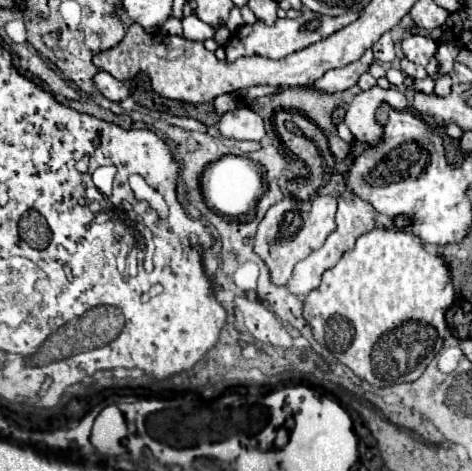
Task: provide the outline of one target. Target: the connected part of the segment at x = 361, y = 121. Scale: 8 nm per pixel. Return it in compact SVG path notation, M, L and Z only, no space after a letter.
M372 86L370 90L364 90L354 96L354 100L348 104L346 110L346 126L354 134L356 140L366 144L376 144L382 138L382 126L376 122L376 110L380 104L390 104L394 110L404 110L408 106L406 96L396 90L382 90L380 86Z

